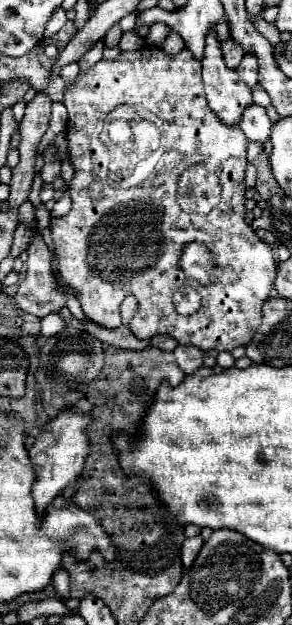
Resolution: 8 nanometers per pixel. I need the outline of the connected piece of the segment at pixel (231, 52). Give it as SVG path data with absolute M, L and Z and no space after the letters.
M231 39L221 43L221 53L223 53L223 59L229 69L235 69L243 59L243 51L239 51L239 47L235 47L235 43L231 43Z

